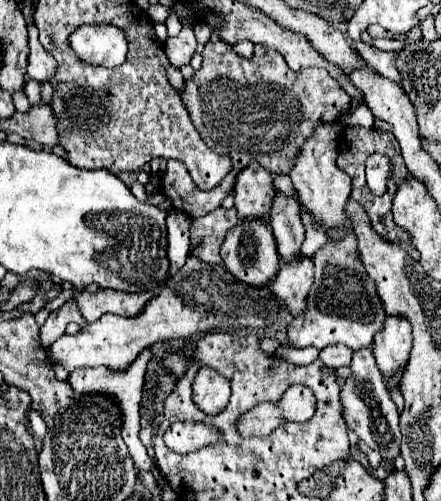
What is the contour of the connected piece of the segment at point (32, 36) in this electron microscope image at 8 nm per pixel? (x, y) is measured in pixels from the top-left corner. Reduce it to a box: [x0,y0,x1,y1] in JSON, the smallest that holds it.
[26,24,56,82]

